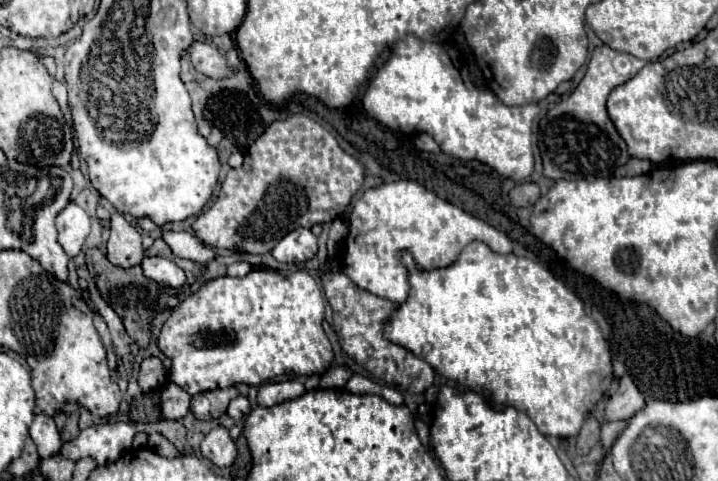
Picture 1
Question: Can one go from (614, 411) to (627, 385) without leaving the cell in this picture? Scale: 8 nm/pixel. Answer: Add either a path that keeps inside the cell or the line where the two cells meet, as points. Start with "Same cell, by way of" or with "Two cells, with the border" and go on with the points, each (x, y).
Same cell, by way of (625, 400)

